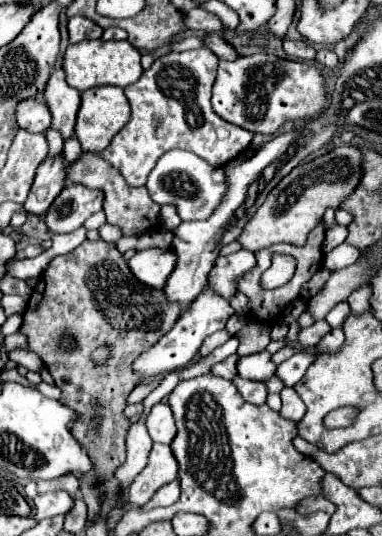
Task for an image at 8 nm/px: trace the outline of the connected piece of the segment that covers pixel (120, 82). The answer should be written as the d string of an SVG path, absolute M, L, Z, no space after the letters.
M81 41L77 45L69 45L63 55L63 71L67 75L67 83L77 91L85 91L97 85L115 85L127 87L135 83L141 73L141 55L129 41Z

